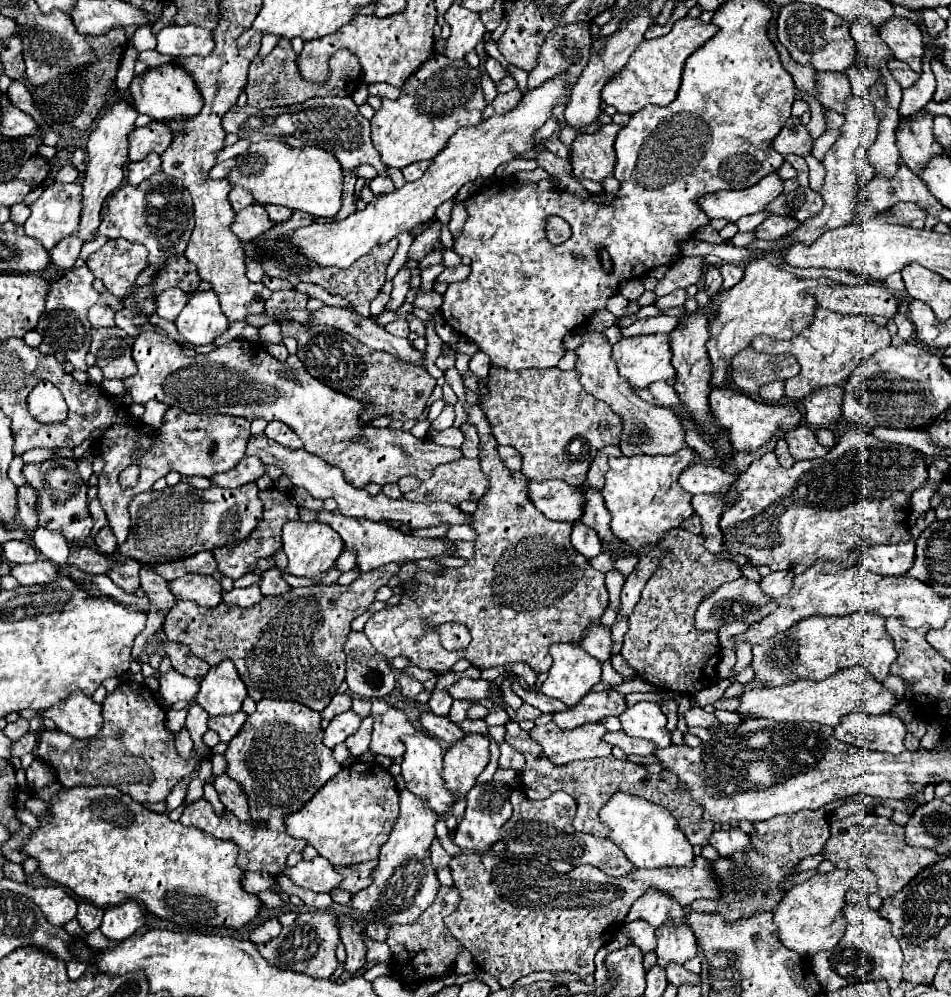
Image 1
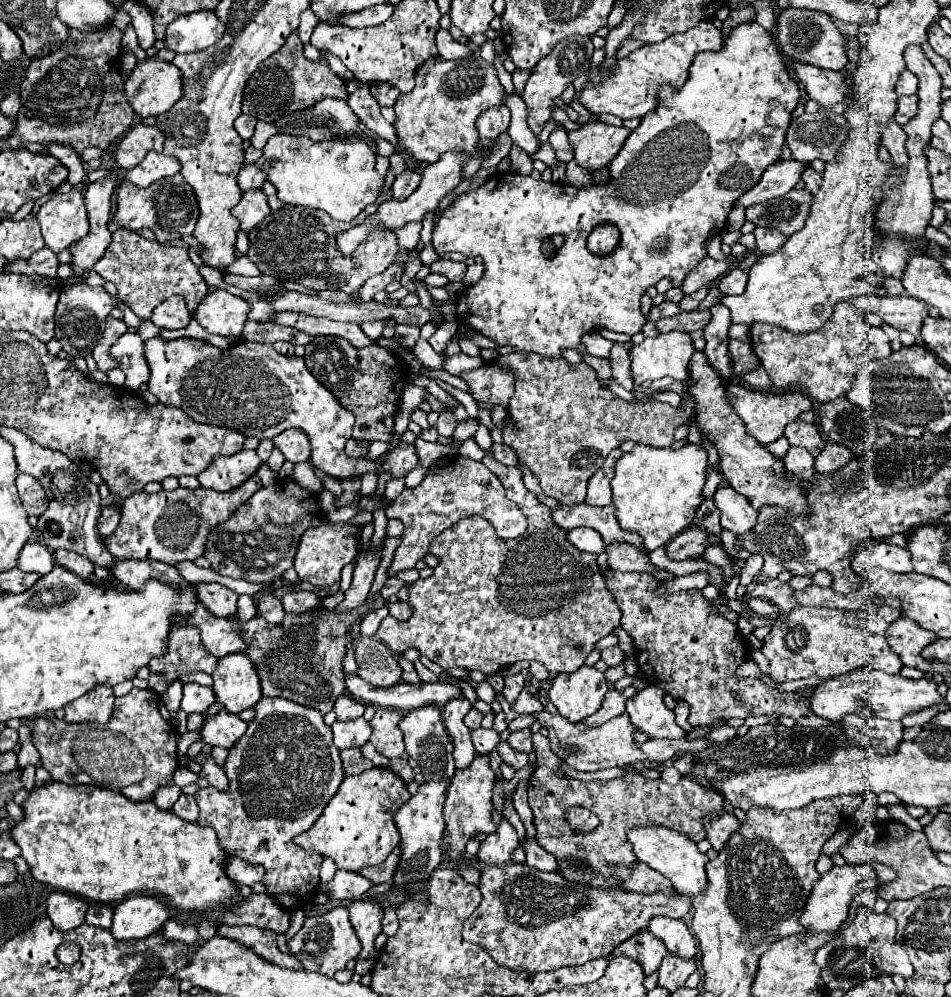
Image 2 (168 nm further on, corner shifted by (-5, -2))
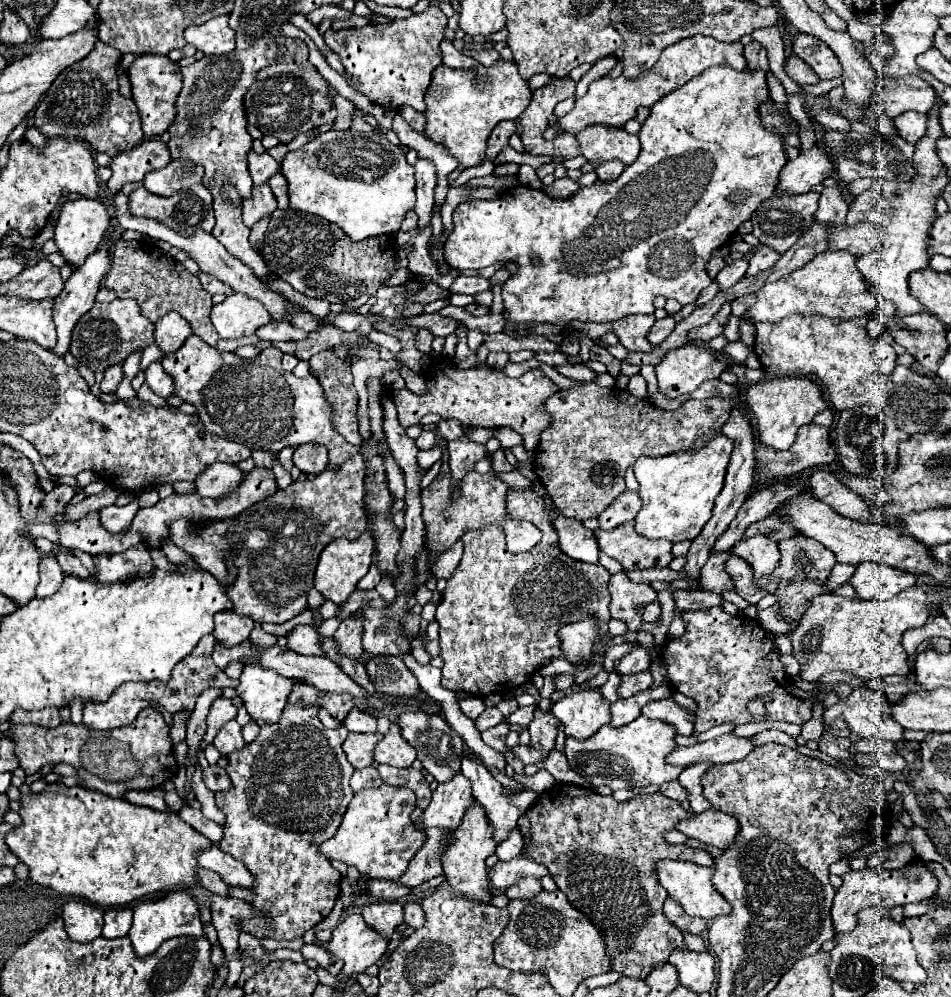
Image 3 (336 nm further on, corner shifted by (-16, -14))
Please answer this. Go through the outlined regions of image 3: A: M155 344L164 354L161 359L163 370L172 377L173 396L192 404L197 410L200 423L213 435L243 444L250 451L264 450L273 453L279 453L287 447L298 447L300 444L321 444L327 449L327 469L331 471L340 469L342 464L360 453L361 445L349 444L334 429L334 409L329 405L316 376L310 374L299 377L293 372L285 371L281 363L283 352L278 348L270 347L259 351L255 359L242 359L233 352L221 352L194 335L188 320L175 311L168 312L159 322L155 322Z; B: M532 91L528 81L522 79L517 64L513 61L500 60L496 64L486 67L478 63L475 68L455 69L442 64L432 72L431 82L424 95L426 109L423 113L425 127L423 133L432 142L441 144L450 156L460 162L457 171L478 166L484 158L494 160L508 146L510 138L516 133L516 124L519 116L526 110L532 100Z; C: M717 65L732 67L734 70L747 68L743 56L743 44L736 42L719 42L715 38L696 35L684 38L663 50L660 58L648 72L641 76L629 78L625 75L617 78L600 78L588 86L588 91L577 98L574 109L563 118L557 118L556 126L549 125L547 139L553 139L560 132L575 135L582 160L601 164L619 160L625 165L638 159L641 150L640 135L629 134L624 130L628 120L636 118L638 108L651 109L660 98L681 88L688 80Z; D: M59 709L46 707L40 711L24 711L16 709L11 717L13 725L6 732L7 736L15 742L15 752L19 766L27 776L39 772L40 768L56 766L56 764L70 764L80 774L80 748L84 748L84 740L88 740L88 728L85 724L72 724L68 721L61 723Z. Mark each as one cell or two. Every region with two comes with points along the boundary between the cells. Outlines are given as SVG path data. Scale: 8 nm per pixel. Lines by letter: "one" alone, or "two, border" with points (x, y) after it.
A: two, border (193, 335), (191, 334), (178, 349), (164, 355)
B: two, border (515, 121), (502, 120), (491, 130), (484, 152), (486, 157)
C: two, border (623, 129), (595, 124), (585, 127), (574, 134)
D: two, border (61, 723), (54, 727), (37, 724), (13, 725)

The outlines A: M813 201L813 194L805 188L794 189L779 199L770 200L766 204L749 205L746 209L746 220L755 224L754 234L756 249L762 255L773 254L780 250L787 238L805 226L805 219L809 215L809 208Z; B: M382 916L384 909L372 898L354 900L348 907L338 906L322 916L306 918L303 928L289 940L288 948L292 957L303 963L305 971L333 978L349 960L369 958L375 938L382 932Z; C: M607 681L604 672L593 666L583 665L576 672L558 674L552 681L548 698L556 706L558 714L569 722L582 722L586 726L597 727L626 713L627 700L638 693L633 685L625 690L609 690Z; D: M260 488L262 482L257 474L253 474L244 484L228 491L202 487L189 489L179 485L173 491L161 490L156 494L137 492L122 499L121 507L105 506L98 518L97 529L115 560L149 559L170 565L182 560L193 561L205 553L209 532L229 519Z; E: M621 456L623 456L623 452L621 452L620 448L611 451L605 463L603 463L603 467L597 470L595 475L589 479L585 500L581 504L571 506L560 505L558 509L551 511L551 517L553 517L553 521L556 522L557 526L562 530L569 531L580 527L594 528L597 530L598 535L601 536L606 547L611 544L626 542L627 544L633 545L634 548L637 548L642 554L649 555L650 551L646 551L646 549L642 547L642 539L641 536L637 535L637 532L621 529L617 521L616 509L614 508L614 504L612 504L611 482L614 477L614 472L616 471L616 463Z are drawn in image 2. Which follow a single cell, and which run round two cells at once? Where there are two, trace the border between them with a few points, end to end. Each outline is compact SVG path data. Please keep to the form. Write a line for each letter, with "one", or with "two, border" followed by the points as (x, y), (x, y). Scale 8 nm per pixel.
A: two, border (756, 227), (773, 227), (787, 237)
B: two, border (348, 907), (350, 923), (361, 945), (358, 957)
C: two, border (608, 689), (601, 700), (600, 706), (581, 721)
D: two, border (121, 507), (116, 527), (110, 535), (103, 539)
E: two, border (584, 501), (598, 506), (611, 504)

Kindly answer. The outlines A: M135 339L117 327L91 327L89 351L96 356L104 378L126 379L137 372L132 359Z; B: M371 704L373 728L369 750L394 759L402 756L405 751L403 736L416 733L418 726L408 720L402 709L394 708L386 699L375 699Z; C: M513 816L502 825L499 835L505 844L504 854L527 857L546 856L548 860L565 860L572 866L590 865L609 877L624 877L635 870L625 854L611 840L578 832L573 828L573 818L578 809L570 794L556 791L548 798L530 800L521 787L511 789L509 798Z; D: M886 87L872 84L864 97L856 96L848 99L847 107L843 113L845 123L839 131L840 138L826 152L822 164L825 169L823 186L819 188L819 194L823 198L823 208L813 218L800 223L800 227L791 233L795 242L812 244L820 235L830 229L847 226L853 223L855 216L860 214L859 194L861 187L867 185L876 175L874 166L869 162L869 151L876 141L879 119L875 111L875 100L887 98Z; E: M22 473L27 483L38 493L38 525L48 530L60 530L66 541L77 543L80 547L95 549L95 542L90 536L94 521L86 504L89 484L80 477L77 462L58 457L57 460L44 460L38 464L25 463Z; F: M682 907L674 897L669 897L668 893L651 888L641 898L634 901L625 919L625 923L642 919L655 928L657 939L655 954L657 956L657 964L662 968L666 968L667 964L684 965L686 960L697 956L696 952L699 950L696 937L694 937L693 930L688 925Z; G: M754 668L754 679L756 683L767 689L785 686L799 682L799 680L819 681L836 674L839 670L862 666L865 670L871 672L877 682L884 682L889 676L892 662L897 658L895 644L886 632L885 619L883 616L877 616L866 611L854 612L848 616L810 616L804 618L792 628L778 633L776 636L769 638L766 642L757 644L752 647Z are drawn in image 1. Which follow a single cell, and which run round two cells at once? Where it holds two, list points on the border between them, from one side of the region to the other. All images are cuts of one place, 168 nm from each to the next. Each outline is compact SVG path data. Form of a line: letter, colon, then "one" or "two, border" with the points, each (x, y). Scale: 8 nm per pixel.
A: one
B: one
C: one
D: one
E: one
F: two, border (685, 917), (678, 923), (674, 923), (671, 920), (665, 921), (655, 929)
G: one

